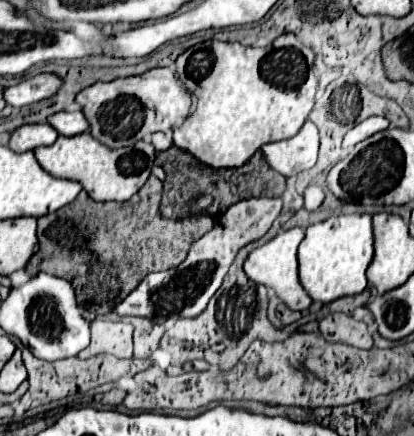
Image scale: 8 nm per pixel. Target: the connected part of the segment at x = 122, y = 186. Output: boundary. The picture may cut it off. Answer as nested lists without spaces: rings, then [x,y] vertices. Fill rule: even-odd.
[[[89,132],[71,138],[59,136],[55,144],[41,146],[33,152],[45,172],[49,172],[55,178],[77,180],[83,186],[83,190],[87,190],[87,194],[97,202],[129,200],[147,182],[151,174],[151,166],[155,162],[155,150],[149,138],[139,140],[135,146],[111,150],[107,146],[101,146],[101,142],[97,142]]]

